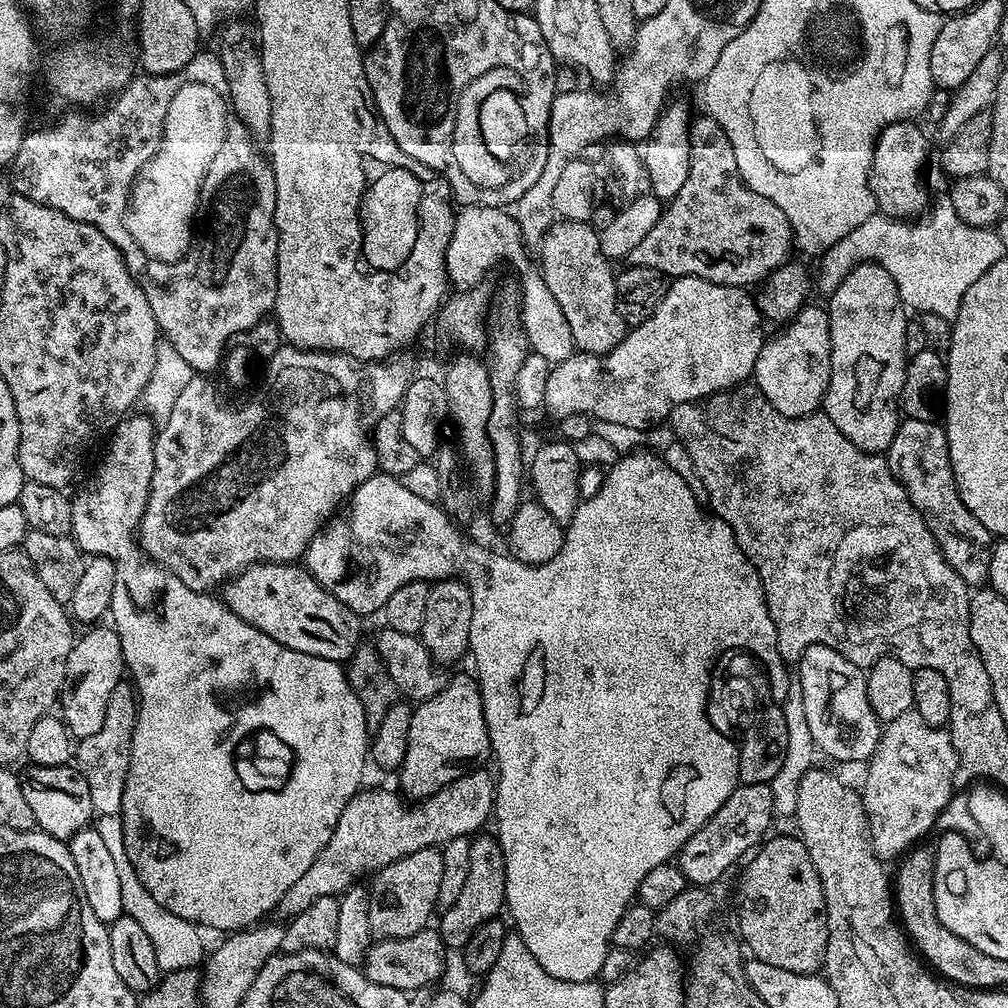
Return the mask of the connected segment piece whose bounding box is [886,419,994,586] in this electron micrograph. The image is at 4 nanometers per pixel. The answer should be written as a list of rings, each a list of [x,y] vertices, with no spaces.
[[[905,419],[894,434],[894,442],[888,447],[886,459],[912,505],[923,514],[946,562],[950,562],[965,584],[987,585],[994,537],[986,530],[986,526],[982,526],[982,522],[978,522],[978,518],[974,518],[974,514],[970,514],[958,494],[943,427],[936,422]]]

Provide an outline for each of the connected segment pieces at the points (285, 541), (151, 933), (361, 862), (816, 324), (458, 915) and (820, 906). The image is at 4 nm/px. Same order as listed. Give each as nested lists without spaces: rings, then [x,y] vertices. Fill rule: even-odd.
[[[282,346],[272,355],[271,360],[267,361],[266,368],[268,389],[264,392],[264,400],[252,400],[241,408],[231,408],[230,405],[223,404],[219,390],[208,384],[207,375],[193,375],[182,394],[178,394],[178,402],[174,402],[170,418],[163,421],[162,427],[156,433],[154,474],[148,487],[146,510],[140,519],[138,540],[149,557],[159,561],[195,592],[207,593],[209,590],[219,589],[251,564],[287,564],[299,561],[308,549],[308,544],[318,535],[320,529],[337,515],[341,505],[358,490],[358,486],[362,486],[362,482],[366,482],[378,472],[378,457],[373,441],[370,436],[360,436],[360,424],[356,424],[356,420],[360,420],[360,416],[356,416],[356,408],[360,408],[360,404],[356,404],[356,380],[360,380],[360,368],[356,368],[356,364],[348,364],[348,356],[345,360],[320,360],[320,352]]]
[[[119,815],[100,816],[95,821],[94,827],[98,830],[98,834],[102,834],[102,842],[106,842],[106,846],[114,858],[114,866],[118,869],[118,883],[122,885],[124,915],[134,918],[134,922],[140,923],[142,930],[146,930],[150,942],[154,946],[154,958],[158,958],[161,973],[167,974],[187,968],[196,968],[206,956],[204,940],[200,937],[201,929],[195,924],[186,922],[186,918],[178,918],[174,914],[170,914],[170,910],[158,906],[158,902],[154,902],[154,898],[150,898],[146,886],[142,886],[142,882],[138,882],[138,874],[134,870],[134,866],[130,866],[130,858],[126,858],[124,827]]]
[[[473,770],[465,776],[459,776],[442,790],[419,802],[405,802],[395,791],[393,792],[387,792],[384,788],[372,788],[369,792],[361,790],[354,798],[350,798],[346,810],[342,810],[342,818],[338,818],[338,826],[334,826],[330,834],[330,842],[326,842],[326,846],[318,854],[314,866],[310,866],[310,870],[306,870],[306,874],[302,874],[302,878],[298,878],[298,882],[294,882],[290,890],[286,890],[286,894],[280,900],[279,915],[291,918],[302,914],[302,910],[318,902],[318,898],[339,897],[347,888],[351,888],[353,884],[364,878],[360,876],[367,877],[369,874],[375,874],[381,868],[390,866],[423,848],[436,848],[459,836],[471,837],[479,833],[483,829],[480,827],[487,820],[489,823],[496,802],[496,786],[493,777],[488,777],[484,770]]]
[[[809,303],[776,337],[765,339],[754,373],[755,387],[783,416],[811,416],[824,403],[830,382],[830,322],[827,307]]]
[[[477,835],[472,840],[470,874],[466,874],[466,886],[462,886],[462,894],[458,894],[458,902],[447,908],[438,925],[440,937],[449,949],[463,949],[465,942],[472,937],[474,930],[478,930],[478,926],[482,926],[482,922],[497,919],[506,908],[504,903],[506,862],[500,849],[500,841],[495,835],[484,835]]]
[[[773,835],[765,839],[755,849],[751,859],[743,865],[744,873],[736,884],[736,928],[740,931],[736,932],[743,947],[748,952],[752,951],[751,955],[755,959],[770,962],[770,966],[779,966],[781,970],[790,970],[794,974],[816,974],[824,967],[828,941],[826,898],[820,875],[818,870],[814,870],[814,862],[806,850],[804,841],[799,835],[791,835]]]

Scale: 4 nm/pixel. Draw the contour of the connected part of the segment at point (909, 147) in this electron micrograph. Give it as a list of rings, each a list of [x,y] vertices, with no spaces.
[[[899,120],[886,126],[876,139],[868,185],[876,199],[876,207],[885,216],[916,218],[929,207],[924,189],[924,163],[928,160],[928,140],[916,122]]]

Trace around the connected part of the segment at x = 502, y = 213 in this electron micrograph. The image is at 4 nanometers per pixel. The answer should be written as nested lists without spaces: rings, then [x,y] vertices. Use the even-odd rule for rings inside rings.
[[[472,205],[461,207],[457,211],[454,230],[451,232],[450,246],[445,252],[449,283],[459,291],[467,291],[483,283],[482,278],[496,263],[506,260],[520,276],[518,283],[521,293],[520,321],[527,336],[529,351],[539,354],[550,366],[555,366],[575,355],[570,324],[550,288],[535,263],[530,260],[521,236],[519,224],[503,207],[485,207]]]

